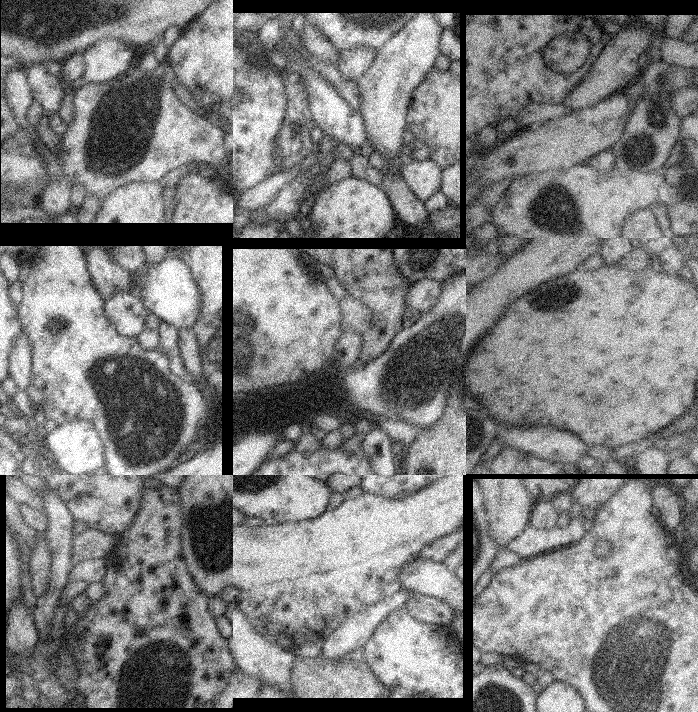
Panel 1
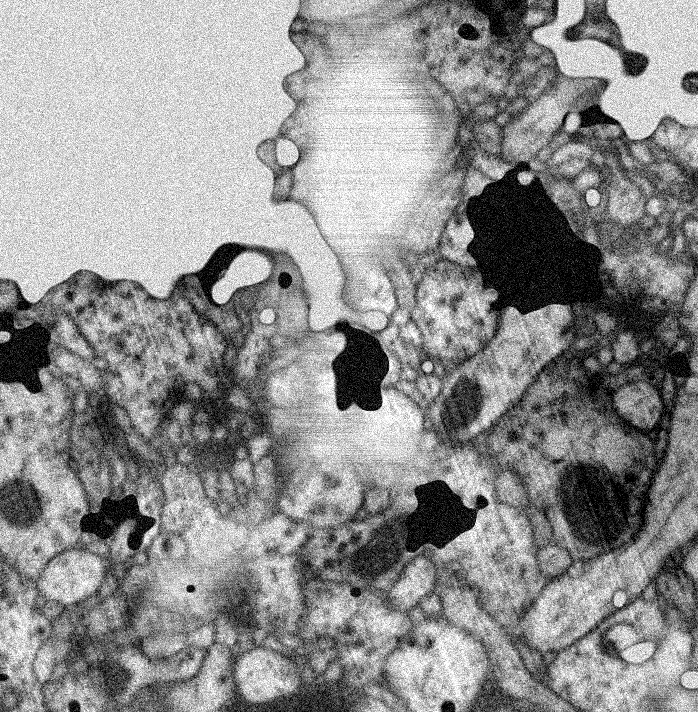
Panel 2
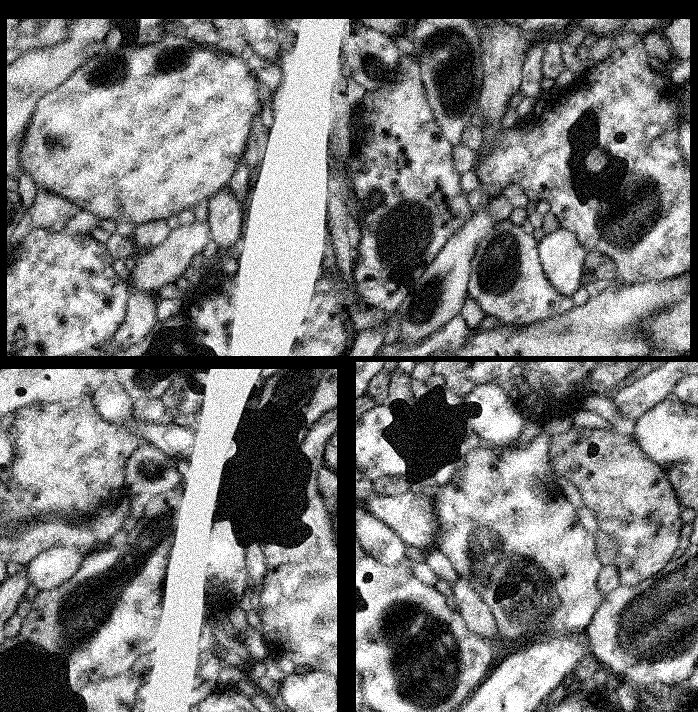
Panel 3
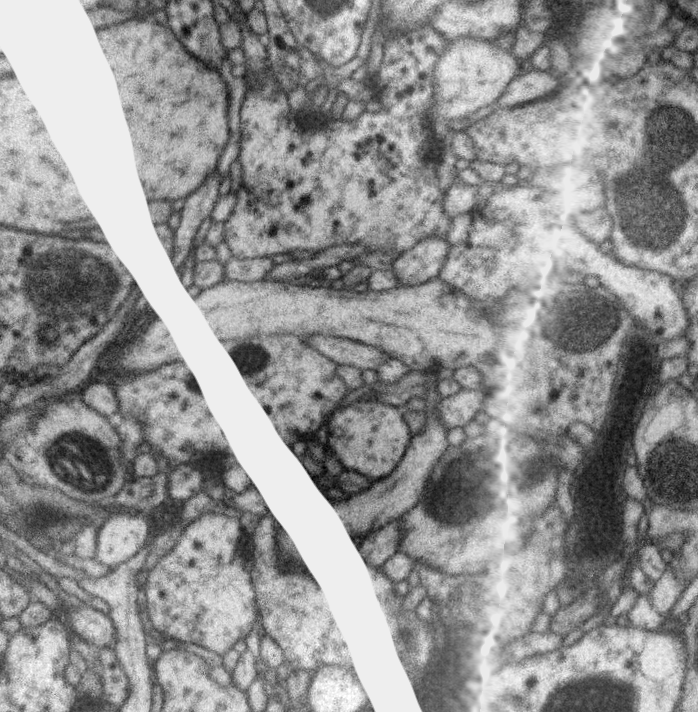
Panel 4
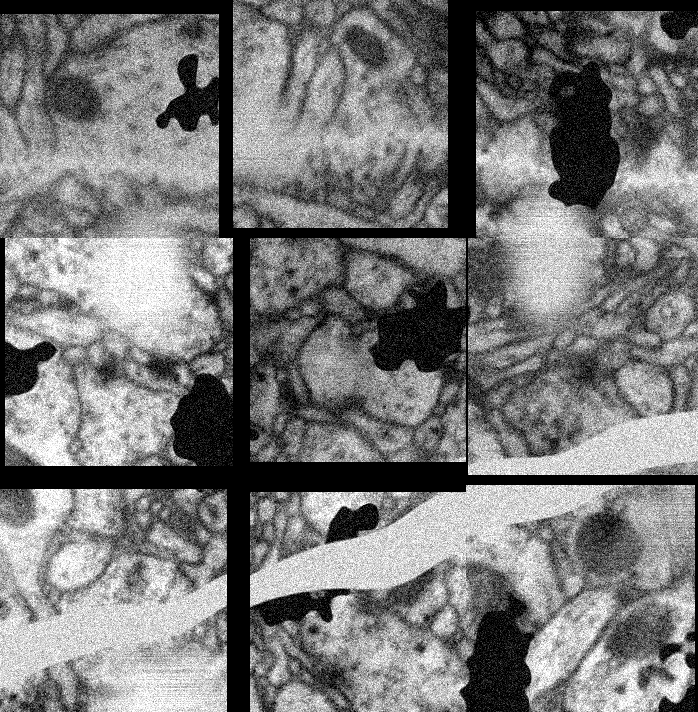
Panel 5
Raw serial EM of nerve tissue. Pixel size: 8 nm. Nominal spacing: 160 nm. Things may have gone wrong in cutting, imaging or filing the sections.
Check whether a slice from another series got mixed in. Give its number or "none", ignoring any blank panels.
none

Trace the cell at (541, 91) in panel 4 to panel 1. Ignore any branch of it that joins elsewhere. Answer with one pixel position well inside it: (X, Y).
(534, 542)

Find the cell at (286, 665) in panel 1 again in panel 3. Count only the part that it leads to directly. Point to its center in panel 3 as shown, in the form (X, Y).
(488, 407)

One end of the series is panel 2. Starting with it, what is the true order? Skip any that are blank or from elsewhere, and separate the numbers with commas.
2, 5, 3, 1, 4

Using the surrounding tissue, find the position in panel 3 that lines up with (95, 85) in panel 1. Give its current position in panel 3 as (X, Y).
(58, 582)

